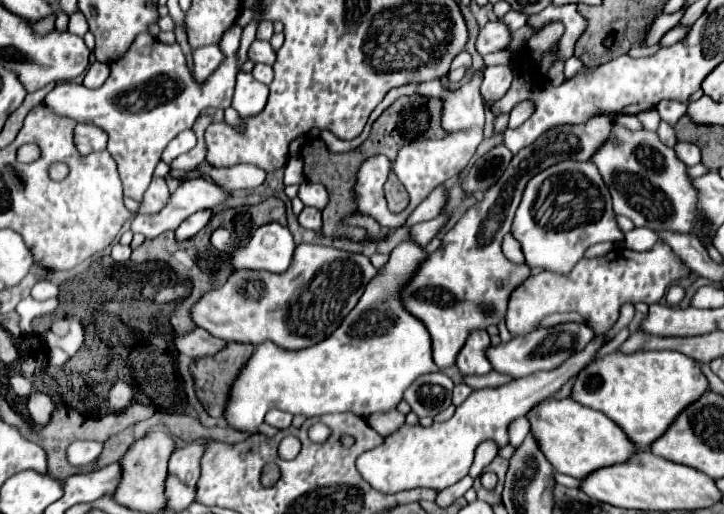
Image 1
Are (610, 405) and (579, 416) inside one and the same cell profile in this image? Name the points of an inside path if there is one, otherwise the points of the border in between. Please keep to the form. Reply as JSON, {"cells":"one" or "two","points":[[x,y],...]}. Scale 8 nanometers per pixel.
{"cells":"two","points":[[570,396],[573,401],[607,415],[609,419],[612,419],[623,430],[623,433],[636,448]]}

